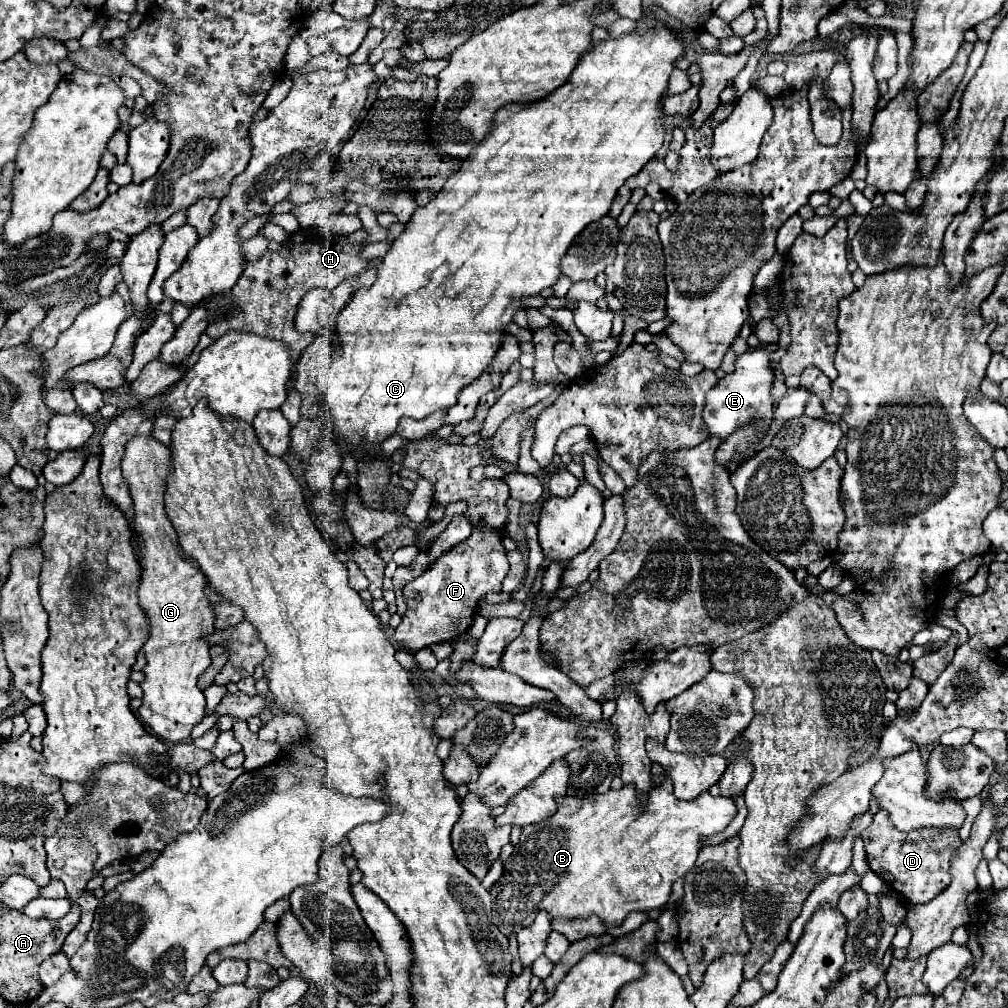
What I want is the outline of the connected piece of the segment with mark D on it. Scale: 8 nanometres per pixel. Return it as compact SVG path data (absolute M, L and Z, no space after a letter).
M879 809L873 823L861 833L861 837L865 841L871 871L877 873L907 903L927 903L949 885L949 861L963 843L958 830L947 829L946 834L934 828L909 833L893 829L893 825L889 825L889 815L883 809Z

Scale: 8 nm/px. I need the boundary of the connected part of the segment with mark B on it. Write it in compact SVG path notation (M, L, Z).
M665 779L665 783L661 787L653 787L649 791L649 801L647 801L647 807L645 809L641 809L641 805L639 805L639 801L635 797L635 789L631 789L631 785L629 787L623 787L619 791L607 791L607 793L601 793L601 795L593 795L589 799L575 799L575 797L571 797L565 803L559 805L557 813L549 821L541 821L537 825L529 825L529 827L525 827L521 831L521 839L515 845L515 851L503 863L503 875L489 889L489 895L491 895L491 901L493 901L493 923L501 929L501 933L505 933L509 937L509 935L517 933L519 929L529 927L535 921L535 917L537 917L539 911L547 911L551 919L585 919L589 915L597 915L607 925L621 925L631 911L651 911L651 909L665 907L667 905L667 899L671 895L673 881L679 879L679 877L683 877L695 865L701 839L703 837L709 837L709 835L715 835L715 833L721 833L731 823L731 819L735 815L737 815L737 807L735 807L733 799L713 797L709 793L703 793L695 801L677 801L673 797L673 787L671 787L671 781L669 779Z

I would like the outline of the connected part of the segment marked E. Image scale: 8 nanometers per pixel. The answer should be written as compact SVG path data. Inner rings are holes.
M767 345L763 349L755 347L745 351L735 361L735 373L729 373L723 377L715 389L707 393L707 403L703 409L703 423L707 425L707 431L711 437L719 437L725 441L731 433L735 433L739 427L751 425L755 419L763 419L765 431L769 429L773 421L773 401L771 401L771 387L773 387L773 371L769 369L771 357L779 347Z

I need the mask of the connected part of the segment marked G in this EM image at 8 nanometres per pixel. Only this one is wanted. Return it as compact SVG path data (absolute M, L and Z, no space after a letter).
M133 437L127 443L127 451L123 457L123 477L127 479L131 487L131 497L135 501L135 531L141 545L141 557L143 557L143 573L141 573L141 585L139 585L139 605L147 615L149 621L149 639L143 645L143 653L147 659L145 665L145 683L141 683L143 689L143 705L139 707L139 715L143 723L149 727L153 735L167 743L177 743L189 737L193 725L201 723L205 715L205 695L197 687L199 675L209 667L209 645L205 643L205 637L215 629L213 627L213 609L209 607L209 599L205 597L203 589L207 585L205 575L201 573L197 561L191 557L185 557L177 531L173 529L167 511L165 511L165 489L167 489L167 477L171 465L171 451L163 443L151 437Z

